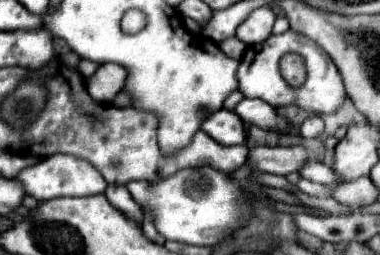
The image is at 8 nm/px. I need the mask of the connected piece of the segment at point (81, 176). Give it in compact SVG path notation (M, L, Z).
M52 155L32 167L26 167L18 173L18 181L22 183L24 191L32 197L36 197L38 201L46 201L46 199L56 199L56 197L86 197L86 195L98 195L104 193L108 183L104 181L104 177L100 177L100 173L96 169L92 169L92 165L88 165L86 161L80 161L72 155Z

